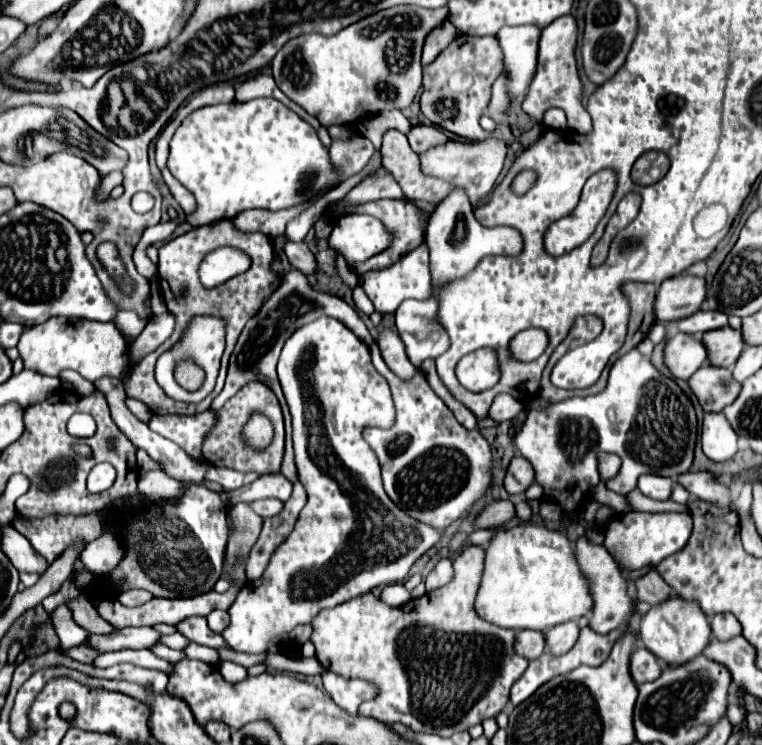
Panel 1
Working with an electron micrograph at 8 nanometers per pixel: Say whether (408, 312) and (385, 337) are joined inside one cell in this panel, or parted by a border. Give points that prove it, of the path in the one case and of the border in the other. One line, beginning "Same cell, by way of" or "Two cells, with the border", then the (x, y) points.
Two cells, with the border (397, 331), (397, 333), (400, 335), (400, 338), (404, 341), (404, 344), (406, 345), (406, 354), (408, 355), (410, 362), (418, 370)

